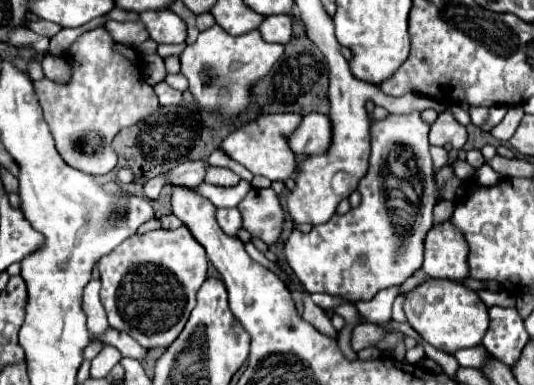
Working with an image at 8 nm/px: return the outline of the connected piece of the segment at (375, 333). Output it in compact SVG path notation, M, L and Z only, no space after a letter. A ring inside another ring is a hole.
M365 323L365 325L357 325L353 329L353 335L351 335L351 347L353 351L361 351L365 347L373 347L383 335L387 335L385 329L373 325L373 323Z

